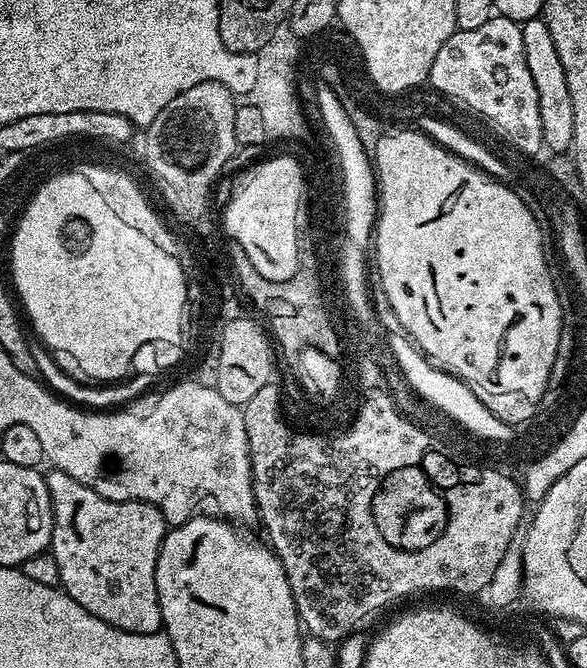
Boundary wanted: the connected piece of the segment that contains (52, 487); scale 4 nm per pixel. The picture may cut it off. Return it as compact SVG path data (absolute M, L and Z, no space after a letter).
M52 468L49 473L47 473L46 479L48 481L48 493L52 499L52 543L50 545L50 551L52 557L58 562L60 587L67 592L70 598L74 598L74 602L78 602L78 606L82 606L88 610L90 614L94 614L100 618L102 622L106 622L118 630L126 630L134 634L150 634L151 632L161 631L162 610L158 606L156 563L158 562L158 550L162 546L164 533L166 531L163 514L161 514L153 504L147 504L141 500L111 500L110 498L102 498L102 494L98 494L94 490L82 486L82 482L70 478L70 474L66 474L57 468Z

